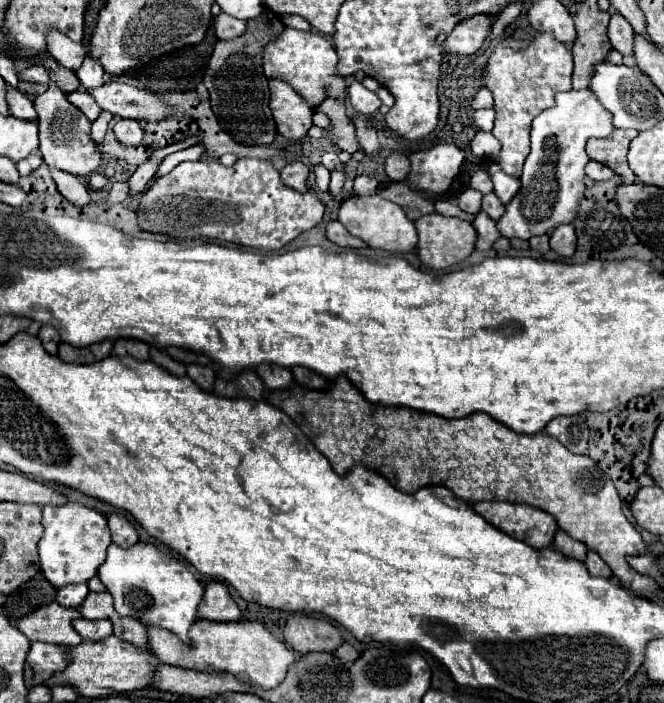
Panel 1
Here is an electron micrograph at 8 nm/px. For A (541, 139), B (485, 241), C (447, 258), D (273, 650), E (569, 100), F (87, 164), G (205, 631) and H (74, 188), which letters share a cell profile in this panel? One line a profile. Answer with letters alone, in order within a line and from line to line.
A E
B
C
D G
F
H

